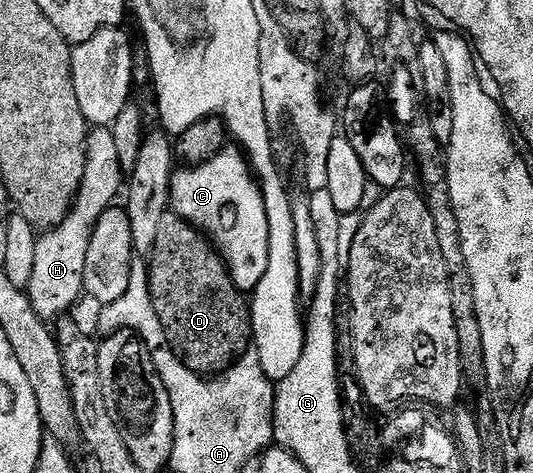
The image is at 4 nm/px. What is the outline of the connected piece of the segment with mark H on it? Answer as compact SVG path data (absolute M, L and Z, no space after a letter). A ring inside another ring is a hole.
M110 127L94 128L87 136L87 160L85 161L85 177L81 177L81 189L65 216L54 229L42 232L37 238L37 253L33 260L33 272L29 279L26 293L33 309L44 319L54 321L64 314L66 307L71 307L84 294L83 278L85 277L85 257L89 253L89 241L93 237L93 229L101 217L120 198L121 188L125 183L125 172L121 167L113 141Z

